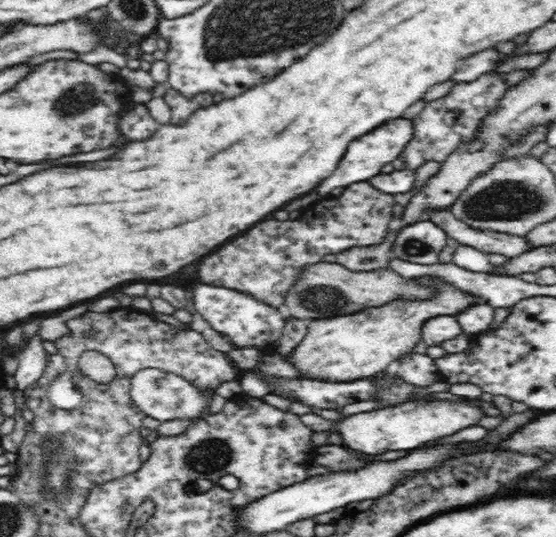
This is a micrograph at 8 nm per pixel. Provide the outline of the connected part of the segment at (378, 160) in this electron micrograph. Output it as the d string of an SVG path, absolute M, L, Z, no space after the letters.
M392 119L386 121L380 129L374 129L372 133L358 137L356 141L352 141L352 145L348 145L348 153L344 157L344 161L340 161L340 165L336 167L336 173L332 173L332 177L326 177L318 187L318 195L328 195L332 189L336 187L348 187L350 183L358 183L358 181L366 181L374 175L380 173L380 169L394 161L402 149L406 147L406 143L412 140L412 135L415 136L414 123L408 119Z

